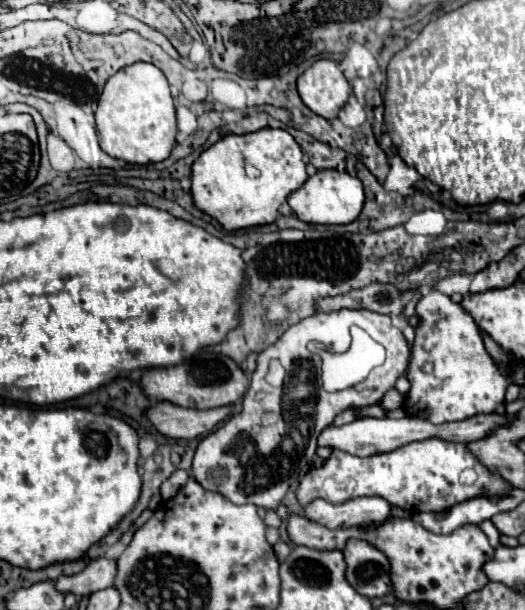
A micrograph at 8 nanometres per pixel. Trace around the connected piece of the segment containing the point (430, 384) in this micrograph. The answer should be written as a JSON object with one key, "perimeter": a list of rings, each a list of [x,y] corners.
{"perimeter":[[[430,291],[418,301],[416,317],[420,319],[420,327],[416,327],[412,361],[406,373],[410,391],[402,401],[406,415],[430,423],[448,423],[496,411],[504,403],[508,381],[486,353],[472,315],[450,297]]]}

